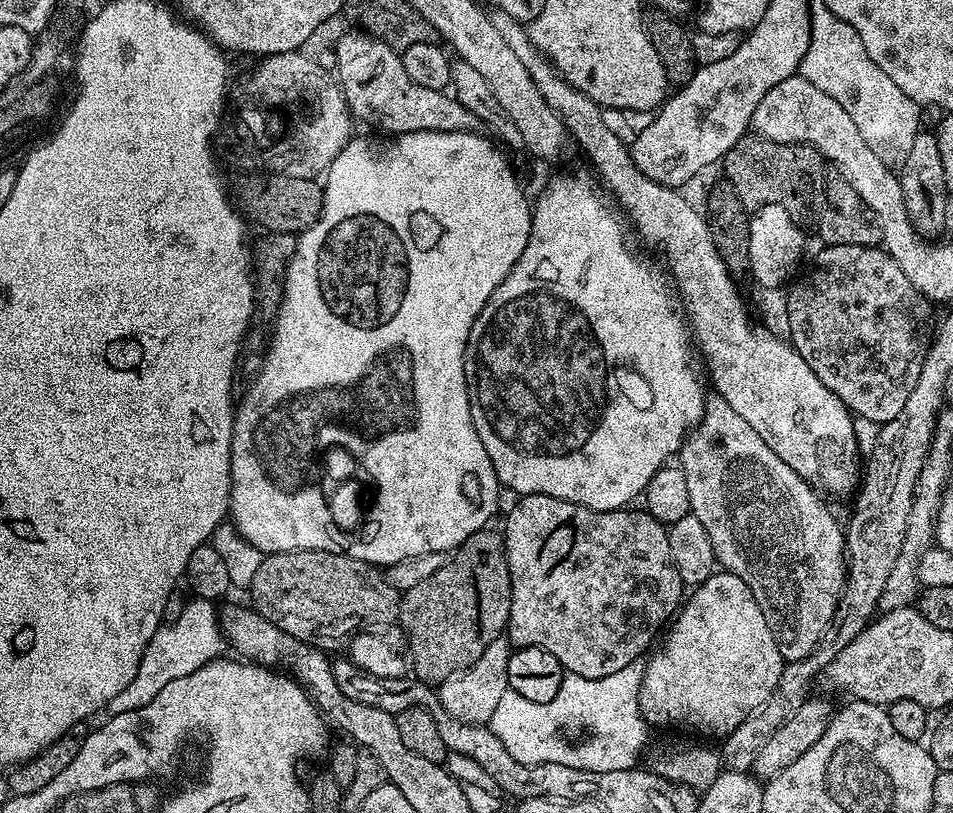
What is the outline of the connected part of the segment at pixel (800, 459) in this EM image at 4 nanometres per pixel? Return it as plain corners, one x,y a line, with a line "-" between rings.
493,11
490,17
494,30
502,34
502,38
506,40
506,46
510,46
510,50
514,50
514,55
522,62
522,66
526,66
530,78
534,78
534,86
538,86
550,110
558,114
569,137
574,142
576,140
581,150
588,155
595,175
603,183
604,180
608,183
609,190
616,195
615,203
619,205
622,212
622,207
624,207
623,215
625,217
628,215
636,223
642,239
657,244
664,251
665,262
663,263
666,265
667,275
674,281
675,291
682,301
682,308
686,313
695,347
699,355
701,352
705,362
708,363
708,372
712,375
713,386
716,387
713,388
715,395
730,402
730,410
735,410
758,433
758,438
762,438
762,442
766,442
766,446
770,446
770,450
774,450
774,454
778,454
778,458
782,458
782,462
790,466
790,470
794,470
813,485
819,486
825,493
826,491
850,491
851,493
857,487
858,473
862,468
862,456
860,460
862,449
857,443
852,413
832,391
822,386
818,374
814,374
814,370
806,366
802,354
798,354
791,343
775,336
769,328
764,327
763,323
755,319
752,321
748,317
749,305
746,300
746,305
744,305
744,300
740,297
739,290
736,289
735,282
737,281
722,258
719,257
718,250
715,249
714,242
711,240
708,221
702,215
701,209
699,212
683,196
683,191
659,185
658,182
654,182
653,179
638,170
629,152
629,145
625,142
623,144
619,134
604,121
605,113
600,105
595,104
586,94
579,92
573,84
564,81
564,77
553,68
552,63
532,45
532,39
528,37
528,29
521,21
510,18
510,14
505,12

